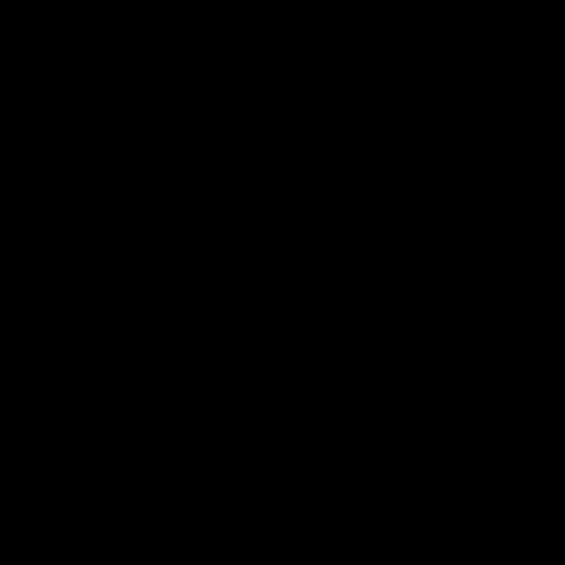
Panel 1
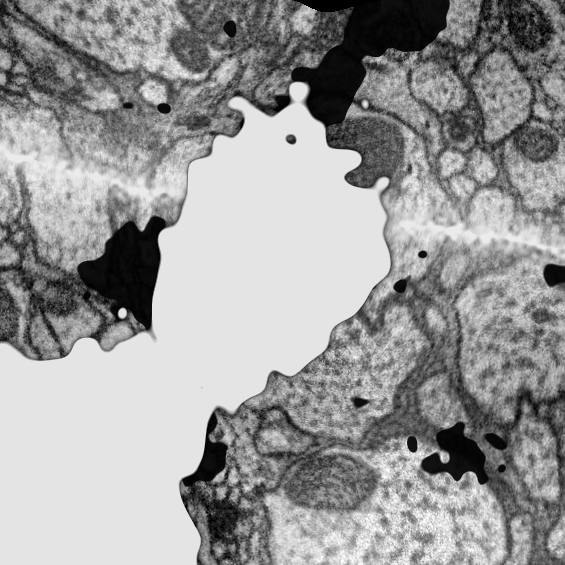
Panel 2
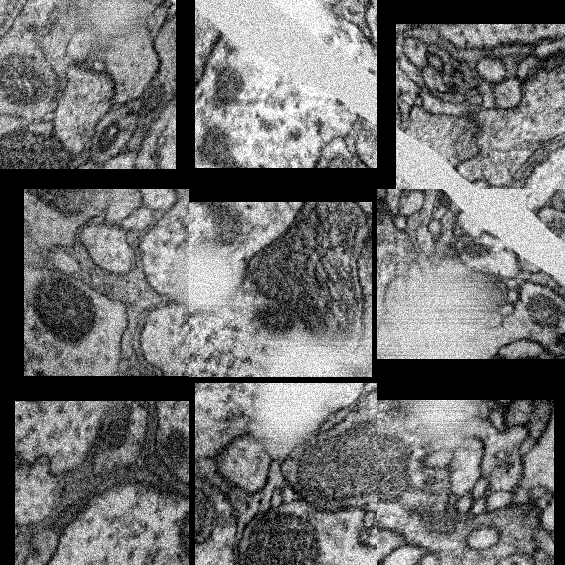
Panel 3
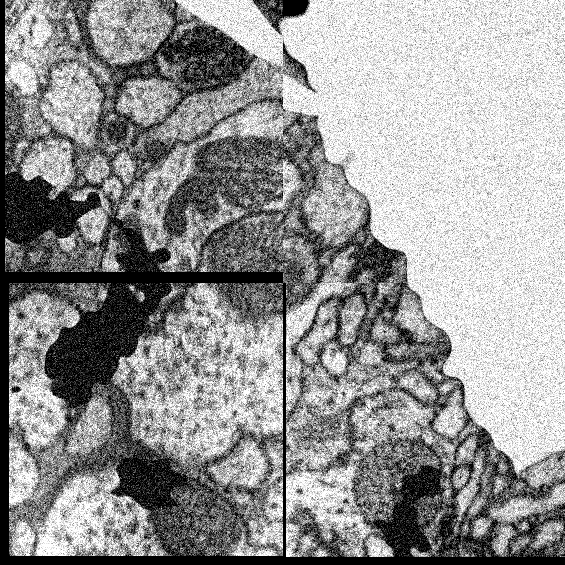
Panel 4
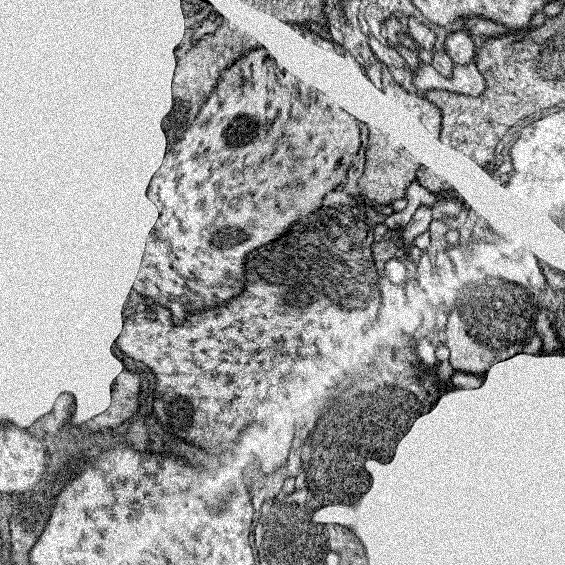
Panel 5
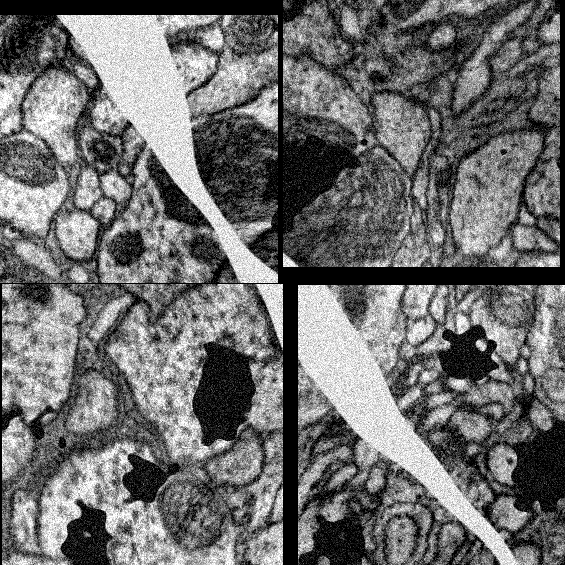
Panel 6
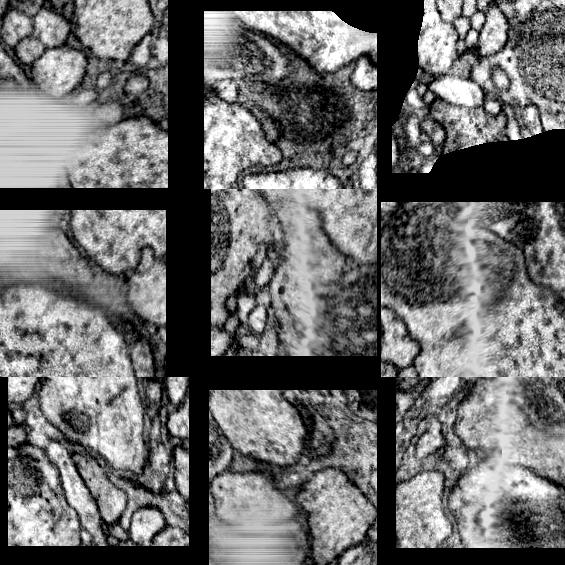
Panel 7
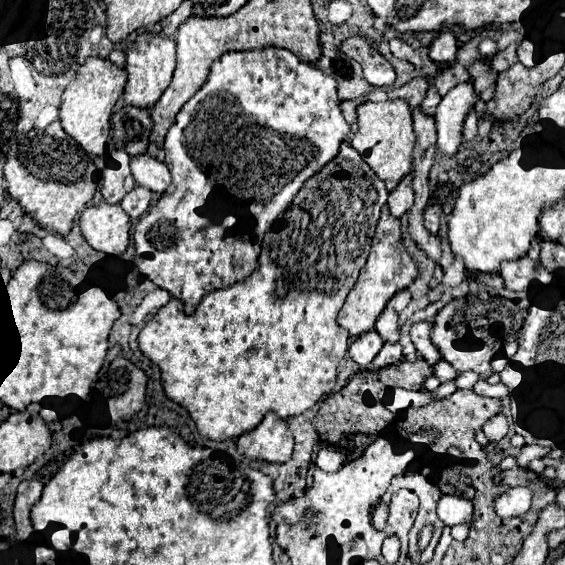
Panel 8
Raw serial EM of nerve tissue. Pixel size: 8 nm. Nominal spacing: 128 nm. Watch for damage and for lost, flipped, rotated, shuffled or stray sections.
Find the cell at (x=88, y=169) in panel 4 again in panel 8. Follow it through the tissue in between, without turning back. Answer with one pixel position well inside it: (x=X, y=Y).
(x=118, y=181)

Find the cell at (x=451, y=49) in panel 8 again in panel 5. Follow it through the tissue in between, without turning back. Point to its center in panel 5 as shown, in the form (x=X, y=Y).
(x=460, y=48)

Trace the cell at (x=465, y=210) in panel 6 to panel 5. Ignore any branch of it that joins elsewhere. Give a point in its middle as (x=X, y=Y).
(x=560, y=155)

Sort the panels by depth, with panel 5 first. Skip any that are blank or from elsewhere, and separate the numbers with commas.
5, 3, 8, 6, 2, 7, 4

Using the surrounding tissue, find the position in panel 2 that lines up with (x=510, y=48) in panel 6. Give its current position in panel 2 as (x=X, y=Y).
(x=83, y=90)

